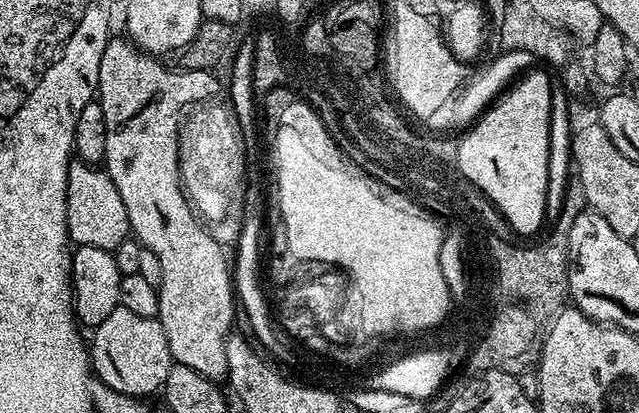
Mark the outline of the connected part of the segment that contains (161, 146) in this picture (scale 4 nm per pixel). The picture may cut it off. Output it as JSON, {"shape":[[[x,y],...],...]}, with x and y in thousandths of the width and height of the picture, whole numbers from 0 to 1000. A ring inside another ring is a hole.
{"shape":[[[171,97],[153,162],[153,242],[160,278],[166,278],[166,366],[160,400],[172,433],[178,433],[178,453],[185,453],[191,492],[197,492],[205,571],[216,579],[224,600],[247,617],[247,637],[254,646],[254,685],[247,692],[247,775],[254,801],[260,801],[260,831],[266,831],[271,877],[297,889],[297,898],[310,898],[310,908],[322,908],[322,918],[344,927],[357,910],[354,821],[365,804],[366,661],[358,625],[357,632],[351,625],[343,588],[318,554],[321,547],[310,533],[290,470],[282,436],[282,303],[279,293],[266,293],[266,283],[275,281],[282,264],[282,230],[296,230],[300,240],[318,237],[319,215],[326,220],[333,213],[335,186],[322,172],[271,167],[258,150],[257,160],[250,150],[255,145],[214,119],[205,97],[192,97]]]}

